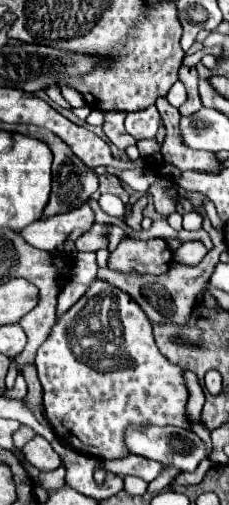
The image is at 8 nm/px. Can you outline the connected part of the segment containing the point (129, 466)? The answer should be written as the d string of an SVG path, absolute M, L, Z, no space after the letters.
M129 455L125 459L113 459L113 461L103 461L103 471L97 471L95 477L97 481L103 479L105 471L111 471L115 475L135 475L135 477L141 477L145 481L153 481L155 477L161 475L161 471L165 469L163 463L157 463L153 459L145 459L141 455Z

